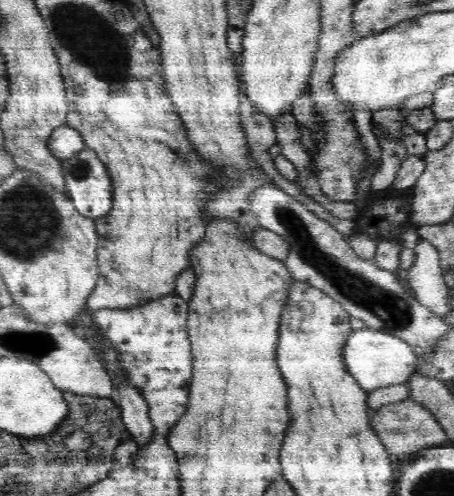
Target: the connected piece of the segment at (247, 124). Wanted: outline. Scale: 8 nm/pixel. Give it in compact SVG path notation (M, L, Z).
M239 81L239 89L241 93L241 97L239 100L239 115L241 118L241 127L243 128L243 131L247 136L246 142L249 146L251 157L257 162L257 164L261 167L261 170L263 170L263 173L266 174L266 176L269 178L269 182L271 182L272 185L280 188L280 190L287 192L297 202L302 203L302 206L314 212L316 216L318 216L318 218L327 221L328 224L330 224L334 228L334 230L338 230L340 234L344 234L344 236L347 237L352 236L354 234L355 227L355 223L353 222L353 220L340 219L332 216L332 214L328 212L325 208L323 208L320 203L315 202L310 197L310 195L306 195L306 193L302 191L298 184L290 182L288 179L286 179L286 177L284 177L284 175L278 172L278 169L276 169L276 165L274 165L274 159L272 159L272 156L270 156L270 153L268 153L268 148L276 144L276 131L274 121L272 121L272 119L270 119L268 115L260 113L260 111L258 111L258 109L256 109L256 107L252 105L252 101L250 101L248 97L246 97L246 93L244 93L244 89L241 89L241 87L242 81Z

